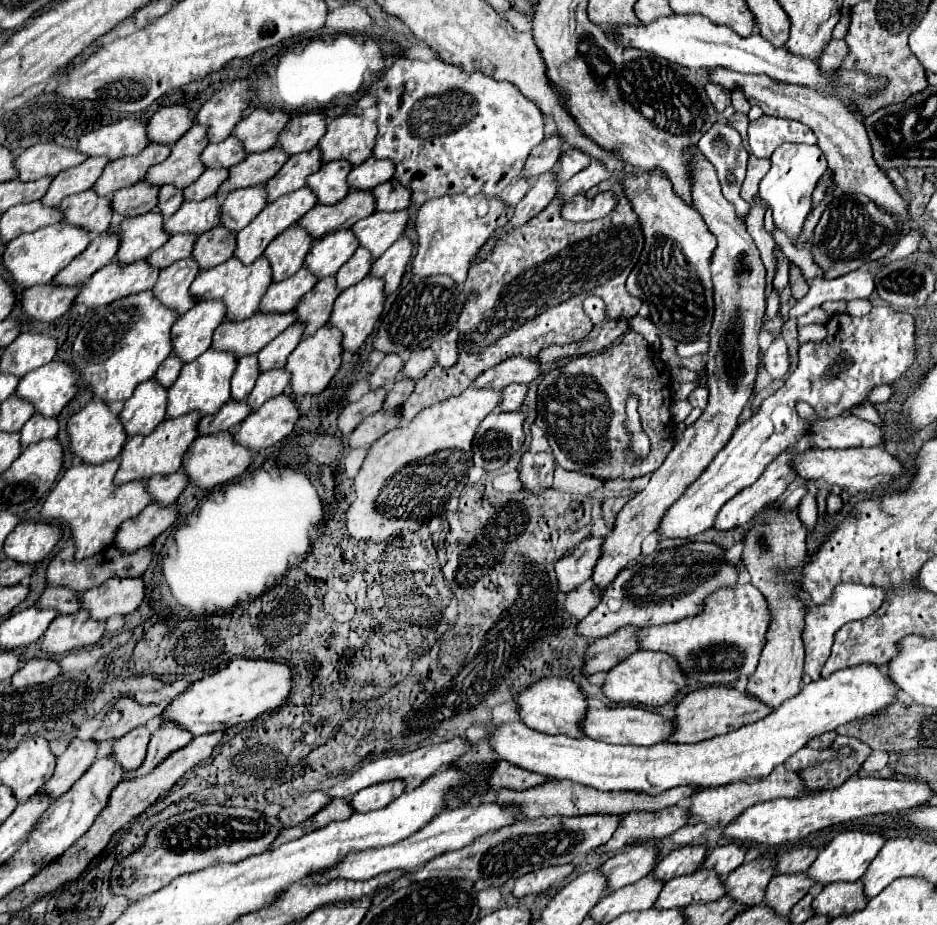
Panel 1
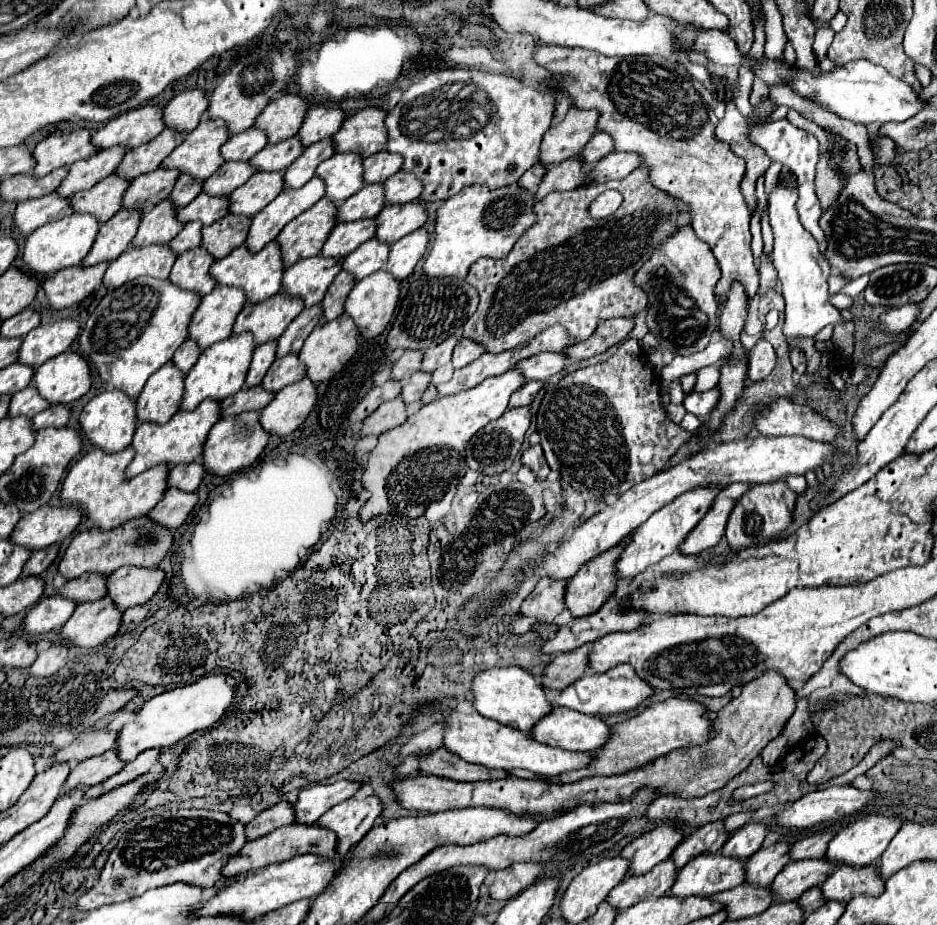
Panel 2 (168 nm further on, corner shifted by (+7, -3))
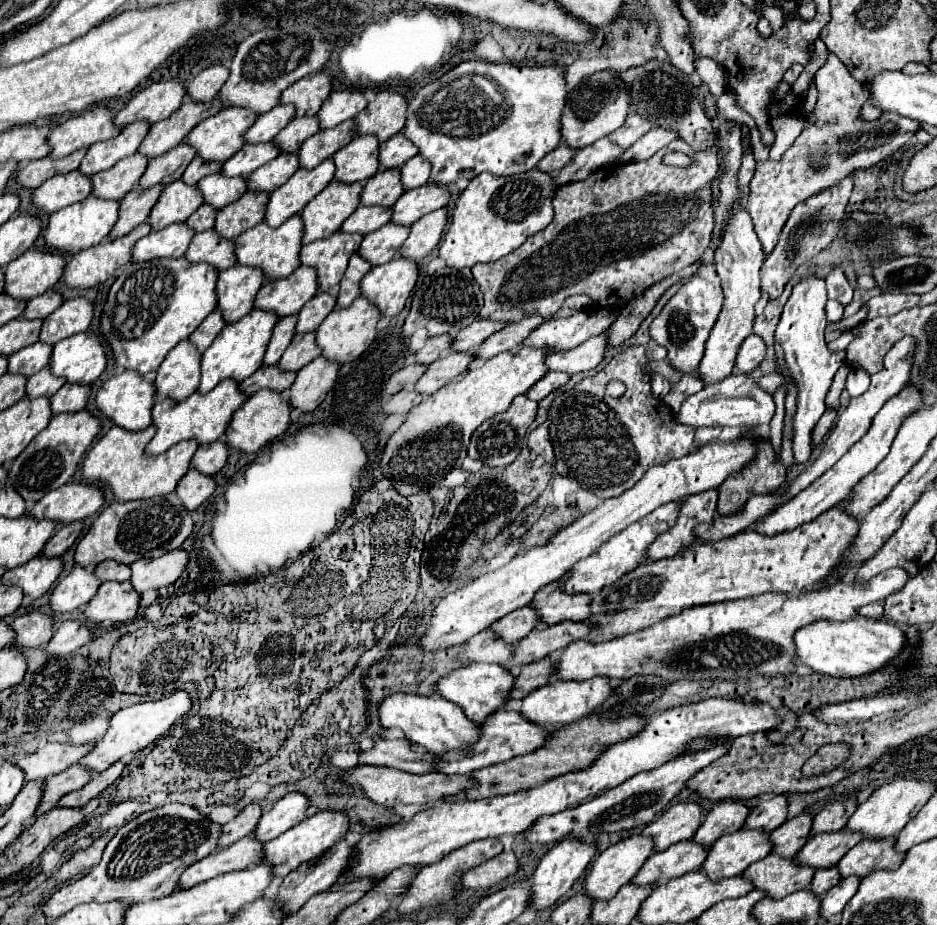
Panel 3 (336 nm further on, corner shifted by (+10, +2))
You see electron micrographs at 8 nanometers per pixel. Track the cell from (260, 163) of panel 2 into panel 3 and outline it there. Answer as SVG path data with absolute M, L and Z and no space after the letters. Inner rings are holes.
M302 116L294 118L276 138L274 142L280 144L282 152L298 152L302 142L310 136L314 136L320 130L318 116Z

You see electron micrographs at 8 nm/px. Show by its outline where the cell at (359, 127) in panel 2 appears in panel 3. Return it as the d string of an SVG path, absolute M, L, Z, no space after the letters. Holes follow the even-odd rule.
M378 92L372 102L356 116L358 134L376 134L380 142L398 134L406 124L408 100L396 92Z

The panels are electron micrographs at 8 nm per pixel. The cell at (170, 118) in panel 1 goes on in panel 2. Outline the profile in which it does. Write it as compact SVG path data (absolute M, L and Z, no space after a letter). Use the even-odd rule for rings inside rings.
M191 89L175 95L163 109L163 121L167 129L189 133L207 109L207 97L201 89Z

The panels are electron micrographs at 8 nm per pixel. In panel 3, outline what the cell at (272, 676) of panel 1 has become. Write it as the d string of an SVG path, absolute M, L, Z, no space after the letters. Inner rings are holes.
M178 690L158 702L144 702L144 704L136 704L136 706L128 706L122 708L120 712L116 712L110 718L110 726L104 734L104 738L94 744L94 748L78 762L82 768L90 770L90 772L104 772L106 768L110 768L114 762L118 760L126 760L128 756L132 756L134 752L140 752L142 748L150 746L154 740L158 740L160 736L164 736L168 732L168 728L190 710L190 696L184 690Z

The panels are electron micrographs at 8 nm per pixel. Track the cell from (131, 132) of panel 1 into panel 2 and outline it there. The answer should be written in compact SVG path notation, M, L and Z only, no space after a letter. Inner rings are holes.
M141 105L121 117L107 121L99 131L91 135L91 143L97 149L109 149L121 145L125 149L135 149L149 143L165 129L161 119L161 109L157 105Z

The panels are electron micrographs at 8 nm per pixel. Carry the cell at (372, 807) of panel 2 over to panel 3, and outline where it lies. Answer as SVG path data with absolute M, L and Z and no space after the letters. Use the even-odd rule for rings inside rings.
M330 810L316 812L314 816L302 820L298 826L290 828L282 836L266 842L266 846L262 848L262 862L270 864L272 874L276 878L284 878L292 870L296 870L302 862L318 856L318 852L326 852L326 848L330 848L330 844L336 844L338 840L342 840L346 836L346 832L348 832L348 816L344 812L330 812Z

